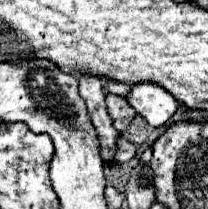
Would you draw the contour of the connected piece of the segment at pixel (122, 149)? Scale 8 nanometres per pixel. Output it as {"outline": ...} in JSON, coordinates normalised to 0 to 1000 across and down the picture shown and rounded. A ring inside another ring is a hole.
{"outline":[[[591,646],[563,665],[563,722],[553,722],[553,789],[611,780],[630,751],[649,751],[649,694],[620,684]]]}

